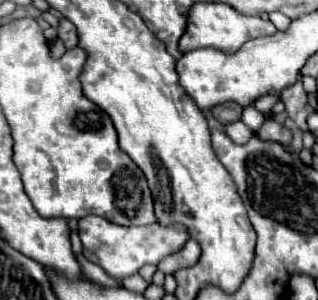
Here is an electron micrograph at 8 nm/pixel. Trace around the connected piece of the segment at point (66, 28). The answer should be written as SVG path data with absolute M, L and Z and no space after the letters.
M60 20L58 38L64 42L66 48L78 46L78 32L76 32L76 26L74 26L70 20Z

